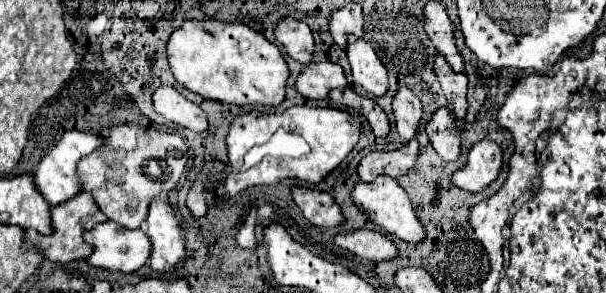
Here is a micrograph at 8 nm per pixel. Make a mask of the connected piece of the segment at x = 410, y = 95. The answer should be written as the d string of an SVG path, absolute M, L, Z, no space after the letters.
M400 88L394 96L394 120L402 144L408 144L418 134L418 124L422 118L422 104L412 90Z

